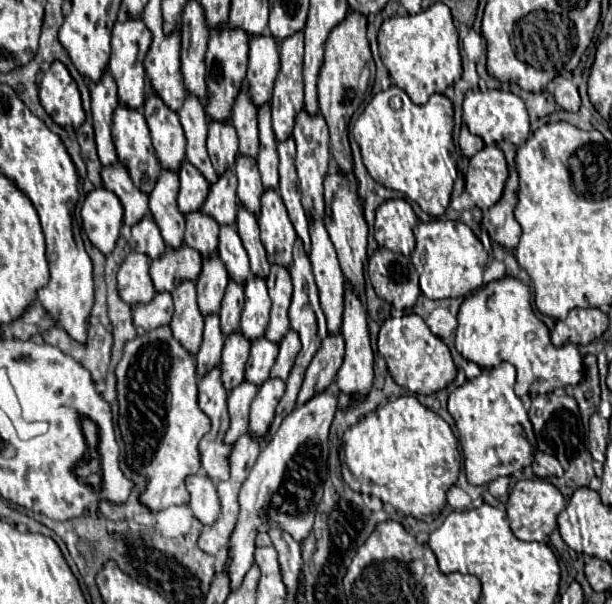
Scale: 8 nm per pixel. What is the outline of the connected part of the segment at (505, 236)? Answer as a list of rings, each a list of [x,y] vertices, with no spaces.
[[[500,142],[498,144],[508,160],[510,166],[510,178],[506,182],[504,194],[498,200],[498,204],[494,204],[492,208],[484,213],[482,226],[483,230],[490,236],[492,242],[514,250],[520,238],[520,224],[514,218],[514,208],[516,208],[516,196],[518,196],[518,174],[514,170],[514,154],[516,154],[516,146],[508,144],[508,142]]]

